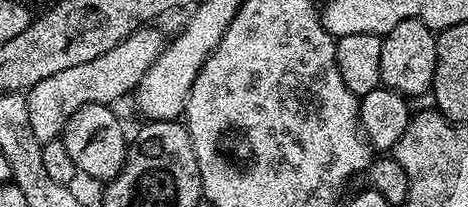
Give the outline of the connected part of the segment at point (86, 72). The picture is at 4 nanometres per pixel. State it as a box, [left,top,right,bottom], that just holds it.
[27,26,163,142]

